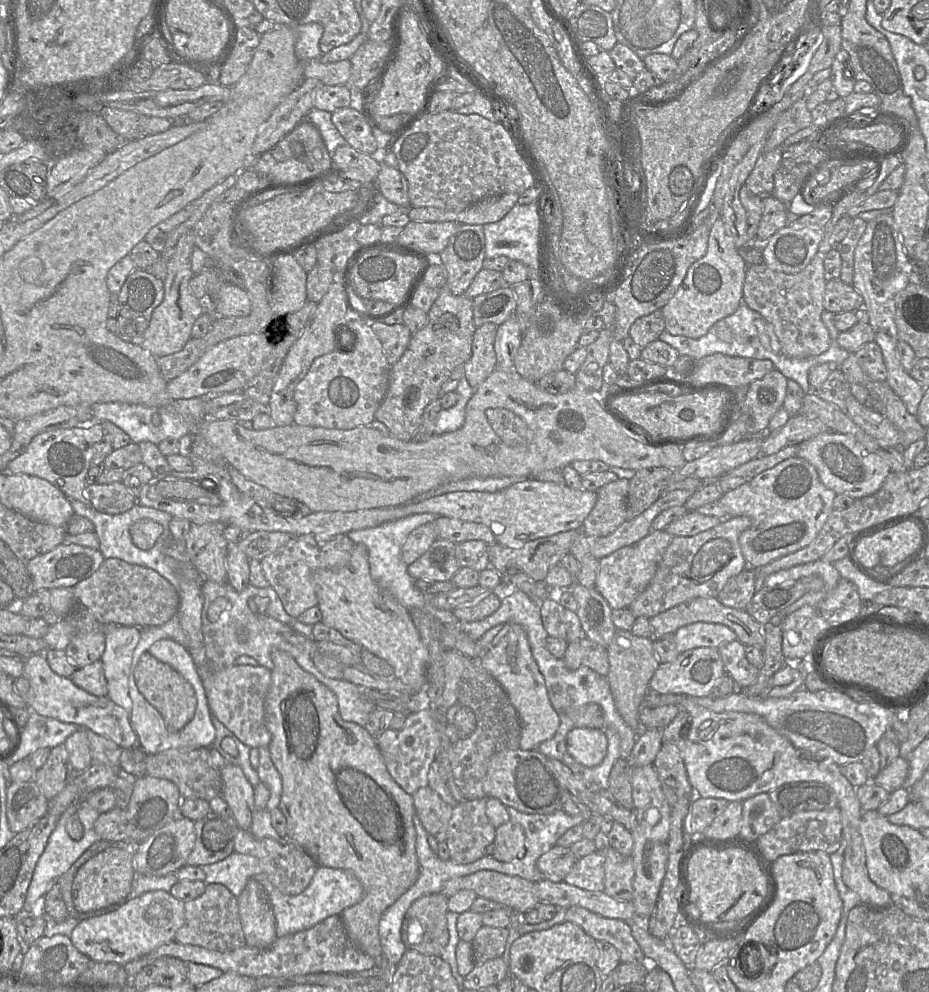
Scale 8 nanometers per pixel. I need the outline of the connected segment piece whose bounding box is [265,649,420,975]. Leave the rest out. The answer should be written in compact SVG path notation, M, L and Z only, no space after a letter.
M273 650L271 652L271 659L274 667L271 670L271 686L265 700L265 723L271 734L271 742L269 744L271 759L282 779L282 794L279 808L286 818L287 837L290 842L295 843L311 856L318 866L345 870L360 881L364 889L362 900L343 910L340 918L351 942L375 961L375 971L371 973L383 972L386 975L387 970L393 973L395 966L390 965L386 961L382 951L379 937L379 921L387 908L415 884L420 874L420 866L416 853L416 830L414 826L416 811L413 797L404 791L388 772L377 745L377 740L369 734L365 727L342 719L338 710L337 697L327 686L318 681L315 676L303 670L295 659L285 651Z

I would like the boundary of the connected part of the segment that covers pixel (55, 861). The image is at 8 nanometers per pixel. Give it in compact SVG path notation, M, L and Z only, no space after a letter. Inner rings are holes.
M85 800L79 804L72 804L65 810L59 818L56 828L51 833L42 855L38 859L27 890L24 906L29 907L40 897L44 896L48 889L57 883L57 879L64 874L90 846L100 840L94 830L94 823L99 815L100 813L87 805ZM75 814L78 816L84 829L83 836L80 840L73 840L66 830L68 819Z

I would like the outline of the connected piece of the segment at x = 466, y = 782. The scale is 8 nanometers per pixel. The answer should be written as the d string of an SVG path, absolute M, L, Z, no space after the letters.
M470 658L459 681L457 698L462 706L470 708L476 717L476 729L465 739L454 739L450 761L457 786L466 800L488 798L485 778L492 757L504 750L520 748L522 723L519 714L502 686L482 666L481 658Z

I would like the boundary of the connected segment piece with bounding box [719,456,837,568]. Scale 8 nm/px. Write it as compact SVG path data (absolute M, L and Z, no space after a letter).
M795 456L795 457L791 457L789 459L782 461L781 463L777 464L775 467L773 467L771 469L761 472L760 474L756 475L752 479L746 481L740 487L725 493L719 499L719 502L725 509L728 517L746 516L751 520L750 526L740 534L739 543L740 543L740 547L741 547L743 556L746 560L747 566L749 566L751 568L759 568L759 567L769 564L770 562L772 562L776 559L779 559L783 556L786 556L801 548L808 546L817 537L817 535L819 534L823 525L827 521L830 513L834 509L833 501L834 501L836 495L837 495L836 492L827 488L821 482L816 468L811 463L809 463L804 458Z

